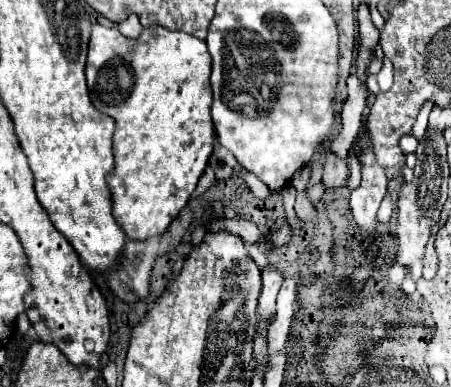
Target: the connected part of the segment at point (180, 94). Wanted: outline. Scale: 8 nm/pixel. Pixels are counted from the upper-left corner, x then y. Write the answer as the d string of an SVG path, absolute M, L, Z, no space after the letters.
M92 26L86 78L92 104L114 118L114 170L106 176L112 194L112 214L126 238L148 240L166 232L170 222L190 200L214 148L214 124L210 116L210 54L206 42L184 32L170 32L162 26L144 28L142 36L130 40L116 28Z

